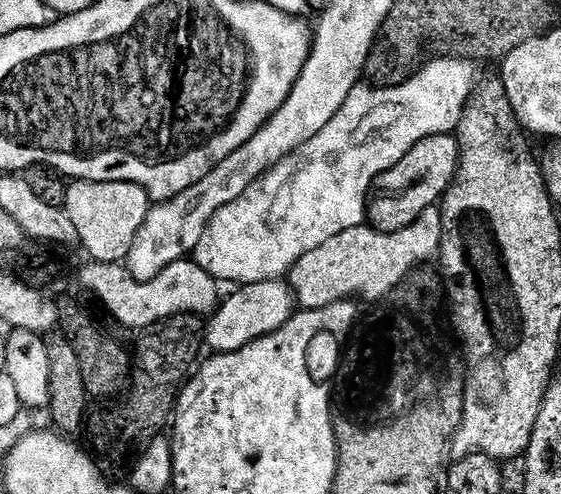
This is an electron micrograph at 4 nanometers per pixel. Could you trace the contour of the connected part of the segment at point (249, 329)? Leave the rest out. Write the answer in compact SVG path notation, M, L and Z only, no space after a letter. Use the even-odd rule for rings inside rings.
M280 280L260 281L258 284L240 286L227 301L216 308L207 321L204 333L205 345L213 353L225 354L276 331L289 321L292 315L289 287Z

